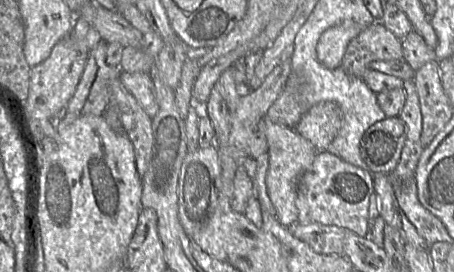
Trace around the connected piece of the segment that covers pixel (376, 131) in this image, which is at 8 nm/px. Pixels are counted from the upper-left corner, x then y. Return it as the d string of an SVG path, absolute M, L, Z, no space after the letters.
M398 117L370 126L360 142L360 155L372 174L390 174L397 166L405 145L405 124Z

